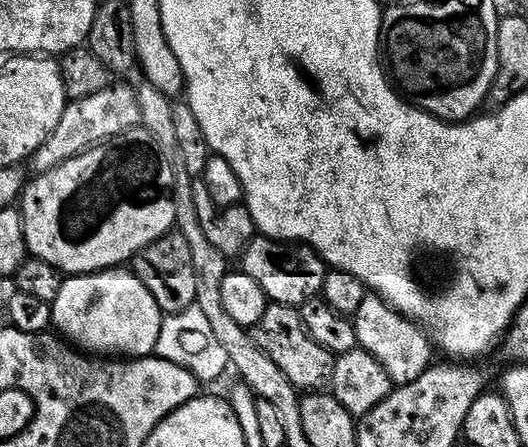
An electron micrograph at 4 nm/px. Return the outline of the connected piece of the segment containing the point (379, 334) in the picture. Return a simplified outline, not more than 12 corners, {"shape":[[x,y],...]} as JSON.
{"shape":[[365,296],[356,344],[414,383],[433,364],[427,333],[381,297]]}

